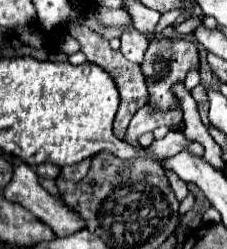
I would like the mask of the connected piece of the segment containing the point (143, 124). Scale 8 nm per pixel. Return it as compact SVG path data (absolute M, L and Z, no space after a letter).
M142 106L134 118L130 120L130 126L126 130L126 142L132 146L140 146L138 144L138 136L144 132L152 132L158 126L176 126L182 122L182 110L170 110L170 114L154 114L154 110L150 110L148 106Z

